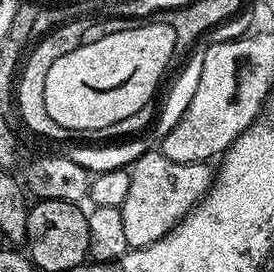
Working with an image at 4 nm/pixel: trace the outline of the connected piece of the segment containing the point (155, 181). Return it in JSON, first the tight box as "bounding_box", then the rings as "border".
{"bounding_box":[121,147,215,249],"border":[[[151,147],[129,169],[131,187],[127,190],[127,199],[121,204],[123,228],[127,234],[130,249],[142,249],[167,235],[180,221],[192,211],[205,197],[213,185],[215,169],[212,164],[175,163],[167,159],[160,148]]]}

